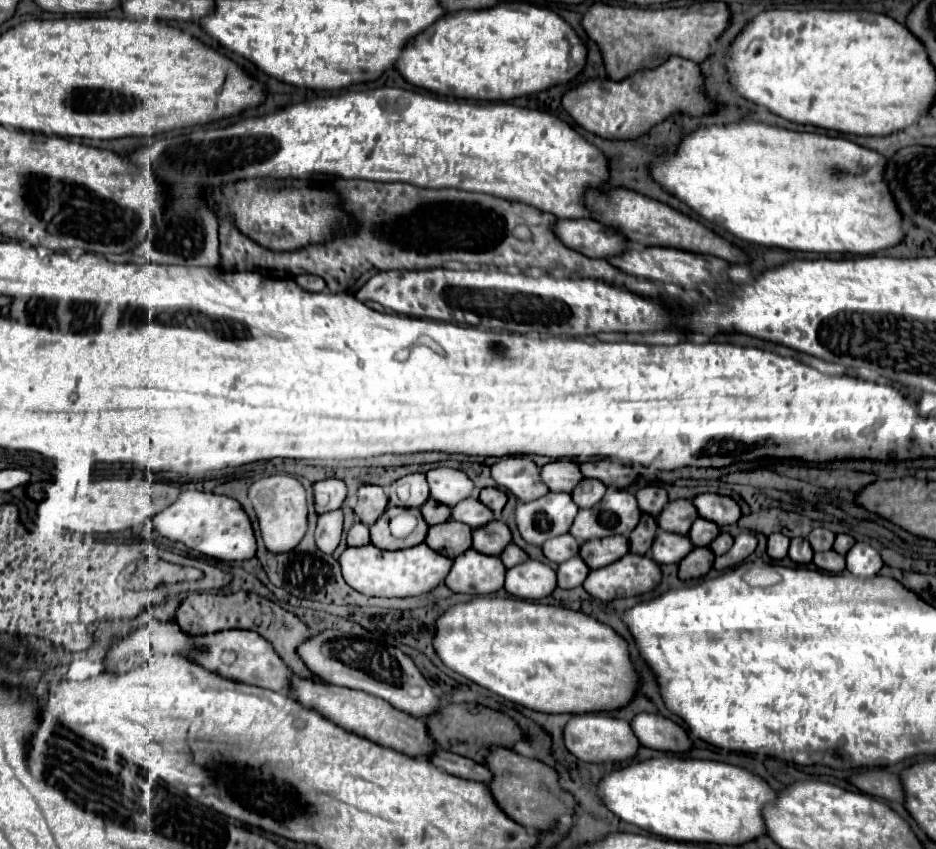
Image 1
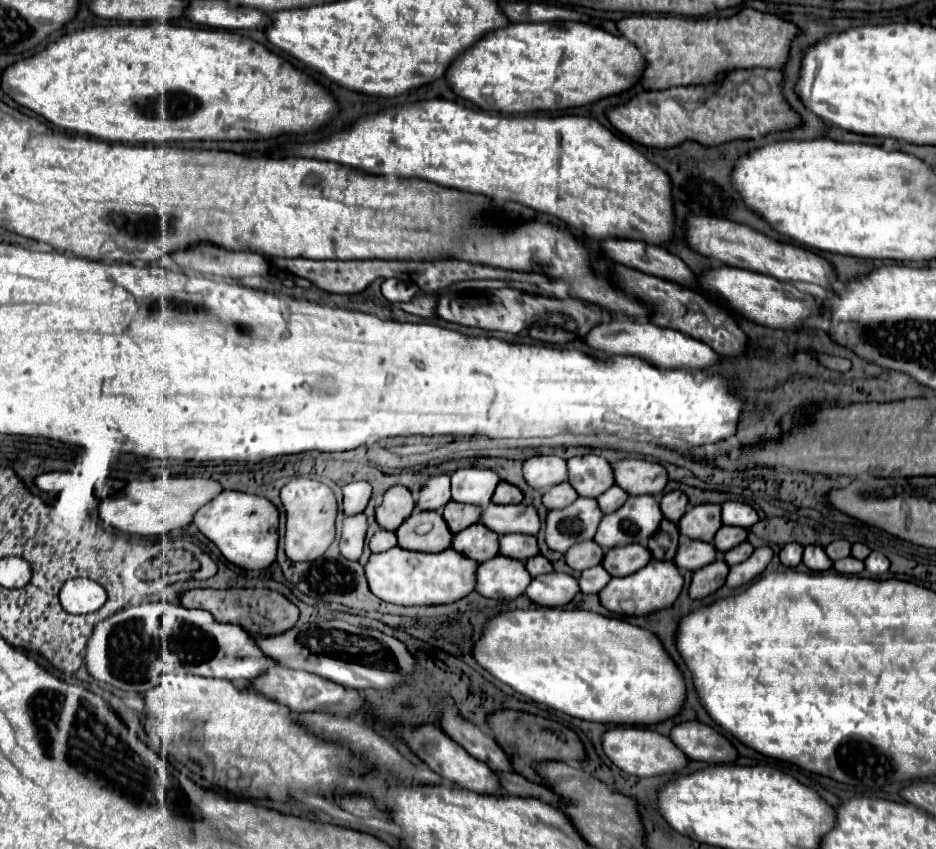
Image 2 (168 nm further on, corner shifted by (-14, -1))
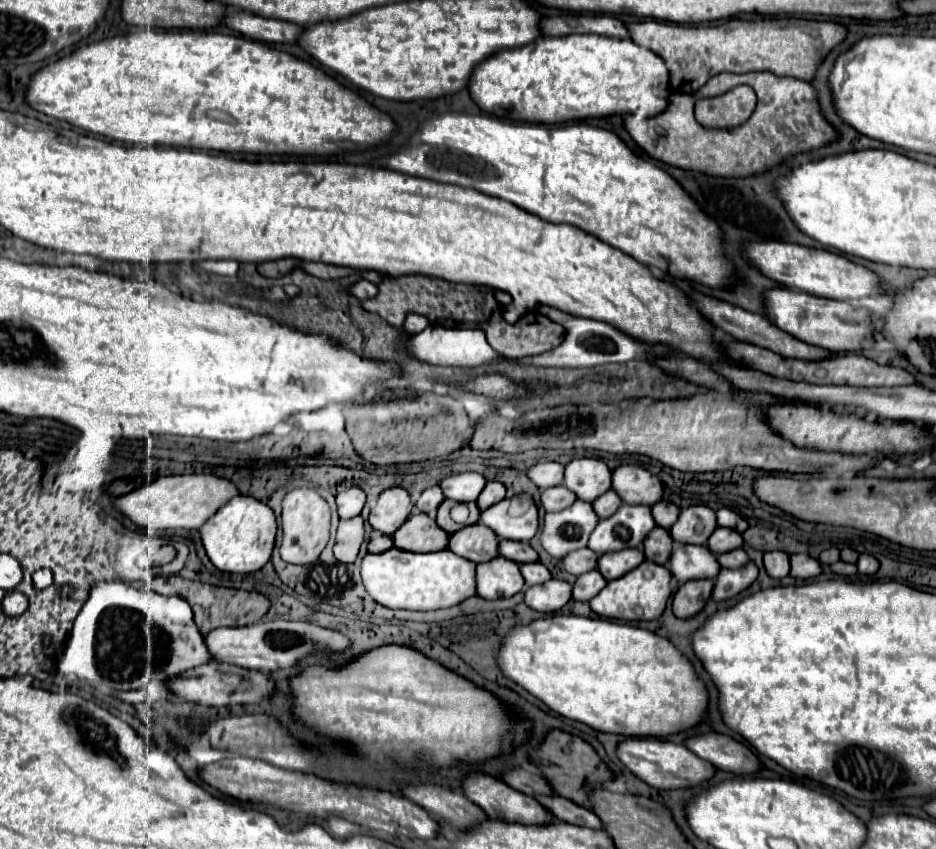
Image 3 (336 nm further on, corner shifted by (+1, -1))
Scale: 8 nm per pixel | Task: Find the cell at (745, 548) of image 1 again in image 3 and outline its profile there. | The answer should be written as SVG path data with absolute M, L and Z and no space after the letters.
M753 561L741 569L721 569L721 573L715 579L713 599L715 601L731 599L741 591L745 591L755 579L757 579L757 567Z

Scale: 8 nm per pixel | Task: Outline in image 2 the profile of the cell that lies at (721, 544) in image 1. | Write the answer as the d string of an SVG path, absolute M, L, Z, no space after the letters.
M744 541L744 543L736 545L736 547L732 547L728 553L724 553L724 561L732 567L732 565L736 565L740 561L746 561L752 555L752 551L754 551L754 547L748 541Z

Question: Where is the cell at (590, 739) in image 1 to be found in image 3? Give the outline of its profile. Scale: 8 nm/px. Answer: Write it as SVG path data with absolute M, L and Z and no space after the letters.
M653 737L627 739L627 741L619 743L617 755L623 761L623 765L627 765L639 779L643 779L647 785L651 785L655 789L695 787L703 781L709 781L717 771L717 767L713 767L709 761L703 761L701 757L697 757L685 745L677 745L677 743L671 743L665 739L653 739Z

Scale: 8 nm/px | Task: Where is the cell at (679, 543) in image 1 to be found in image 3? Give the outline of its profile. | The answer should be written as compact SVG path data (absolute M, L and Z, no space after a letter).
M673 543L669 569L679 583L685 583L691 579L715 579L721 565L717 565L715 555L707 547Z

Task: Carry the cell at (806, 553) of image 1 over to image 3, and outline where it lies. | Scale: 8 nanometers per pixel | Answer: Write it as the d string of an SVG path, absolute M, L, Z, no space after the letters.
M797 553L791 555L791 577L793 579L813 579L821 573L821 565L817 559Z

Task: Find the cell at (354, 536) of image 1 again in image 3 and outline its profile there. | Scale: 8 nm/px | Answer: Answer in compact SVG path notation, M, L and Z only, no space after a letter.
M373 533L371 541L369 541L369 553L385 553L387 549L393 547L393 537L391 535L383 535L383 533Z

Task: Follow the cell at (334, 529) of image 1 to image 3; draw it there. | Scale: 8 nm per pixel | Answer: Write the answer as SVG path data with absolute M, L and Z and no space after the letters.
M353 517L349 521L341 521L337 529L337 539L335 539L335 557L343 563L353 563L357 559L357 553L361 549L365 537L365 525L361 517Z

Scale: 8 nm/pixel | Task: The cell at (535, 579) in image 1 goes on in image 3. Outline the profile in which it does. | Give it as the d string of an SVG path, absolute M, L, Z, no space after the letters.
M551 579L545 585L533 585L525 591L525 603L539 613L553 613L565 607L571 599L571 585L561 579Z

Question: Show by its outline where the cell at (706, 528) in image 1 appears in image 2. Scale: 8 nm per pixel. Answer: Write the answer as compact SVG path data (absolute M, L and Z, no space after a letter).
M722 525L720 531L716 533L714 537L714 547L722 553L726 553L728 549L740 545L740 541L746 541L746 535L748 531L746 529L740 529L740 527L728 527L728 525Z

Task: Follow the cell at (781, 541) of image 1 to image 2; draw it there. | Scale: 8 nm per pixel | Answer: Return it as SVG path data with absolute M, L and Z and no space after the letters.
M786 543L780 551L780 561L786 567L796 567L802 561L802 545L800 543Z

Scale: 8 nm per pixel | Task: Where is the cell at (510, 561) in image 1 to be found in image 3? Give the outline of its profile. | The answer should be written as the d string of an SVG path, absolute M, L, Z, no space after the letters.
M543 563L521 565L521 573L523 573L523 577L525 577L527 587L531 587L531 585L539 585L539 583L545 583L545 581L551 579L551 573L549 573L549 569L547 569Z

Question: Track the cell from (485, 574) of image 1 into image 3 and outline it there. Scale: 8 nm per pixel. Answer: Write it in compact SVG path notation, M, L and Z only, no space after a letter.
M495 557L487 563L479 563L475 579L477 579L477 595L483 599L513 597L525 585L519 565L505 557Z

